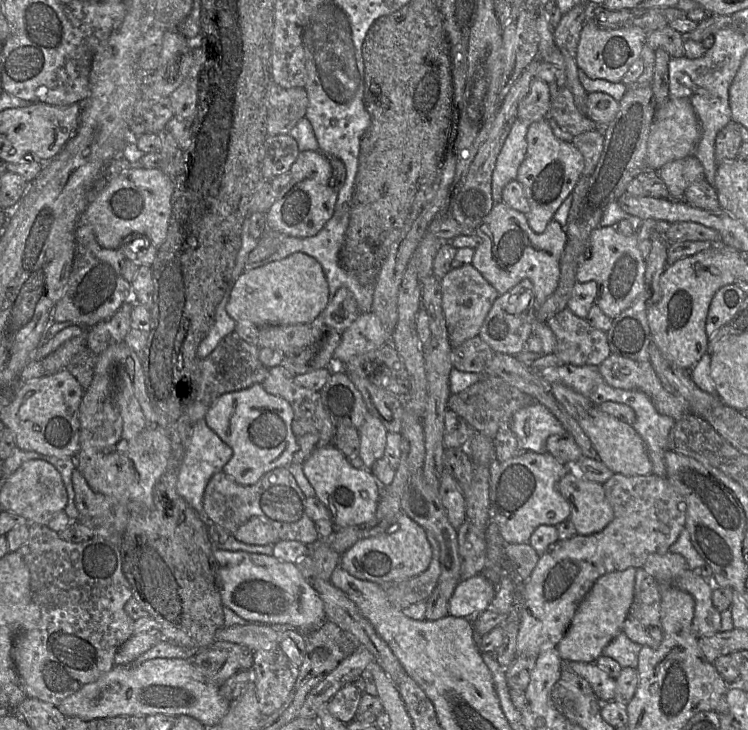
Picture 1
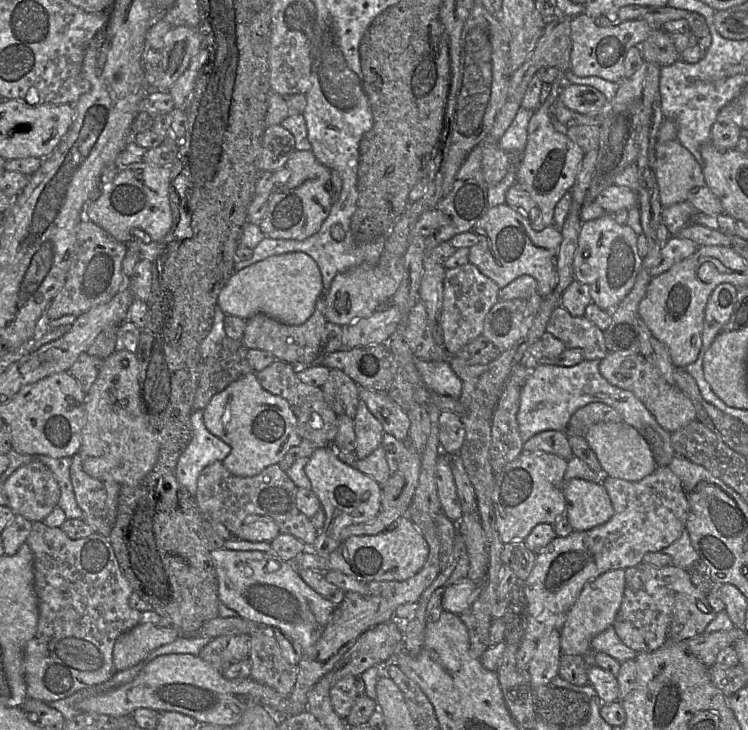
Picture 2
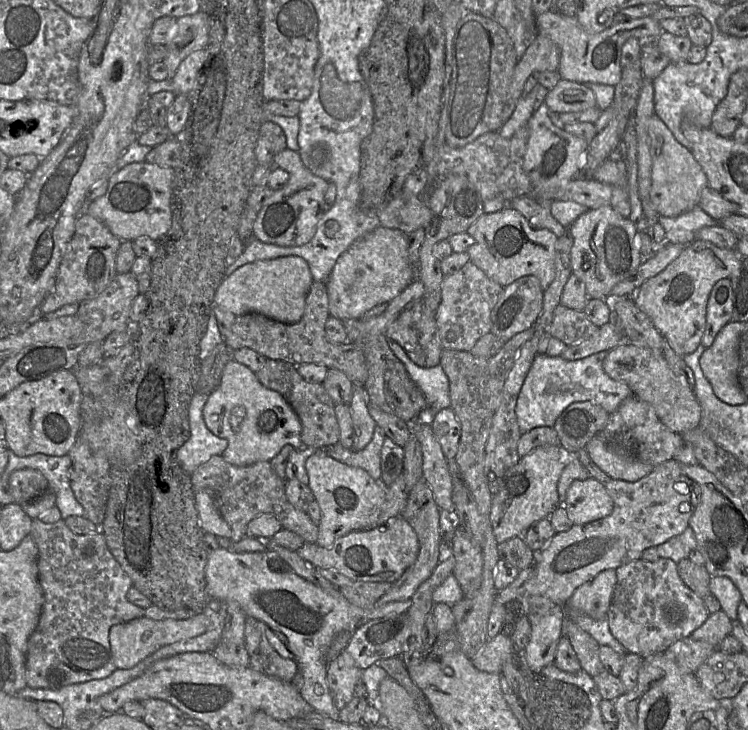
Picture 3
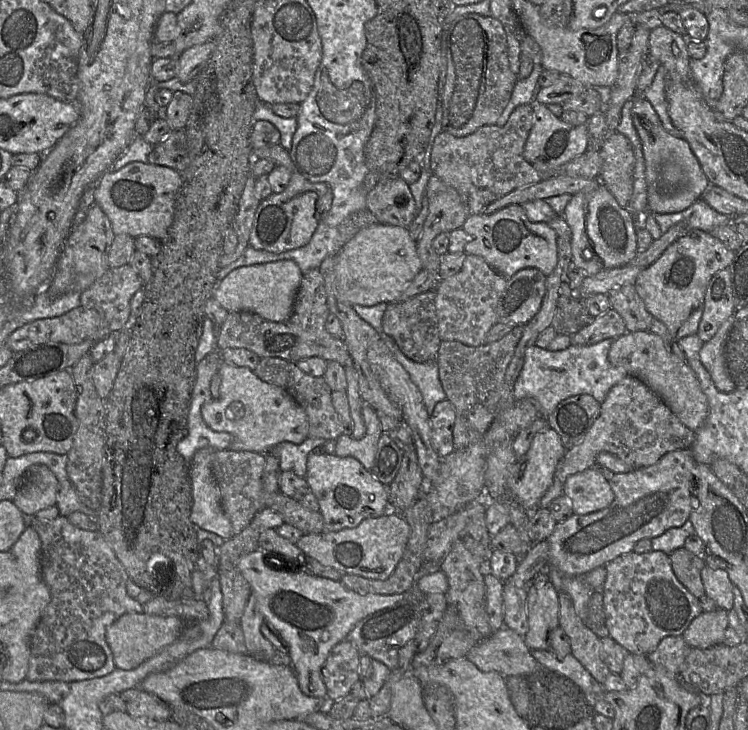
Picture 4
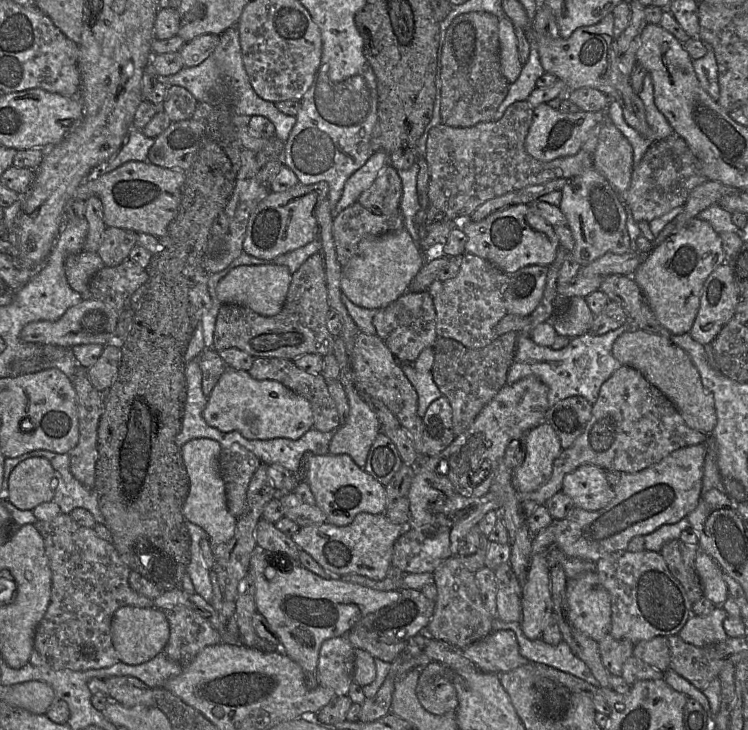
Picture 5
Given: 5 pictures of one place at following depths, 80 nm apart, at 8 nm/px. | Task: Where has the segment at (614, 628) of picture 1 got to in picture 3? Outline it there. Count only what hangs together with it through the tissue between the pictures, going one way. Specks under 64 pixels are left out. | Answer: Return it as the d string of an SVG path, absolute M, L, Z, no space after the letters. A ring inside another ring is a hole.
M616 569L601 571L575 590L567 602L568 608L594 619L607 618L616 582Z

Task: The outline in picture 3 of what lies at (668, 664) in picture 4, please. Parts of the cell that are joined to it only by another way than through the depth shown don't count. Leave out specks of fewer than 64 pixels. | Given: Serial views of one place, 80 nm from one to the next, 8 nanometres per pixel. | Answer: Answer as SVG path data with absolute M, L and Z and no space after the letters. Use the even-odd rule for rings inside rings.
M691 637L674 642L664 652L683 672L695 673L697 668L718 648Z

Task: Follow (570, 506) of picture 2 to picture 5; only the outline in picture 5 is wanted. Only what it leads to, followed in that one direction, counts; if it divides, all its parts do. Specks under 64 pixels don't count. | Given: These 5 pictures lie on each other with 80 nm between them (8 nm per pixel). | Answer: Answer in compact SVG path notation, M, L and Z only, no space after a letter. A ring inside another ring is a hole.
M591 464L566 474L562 491L572 499L575 507L586 511L603 509L615 498L605 470Z

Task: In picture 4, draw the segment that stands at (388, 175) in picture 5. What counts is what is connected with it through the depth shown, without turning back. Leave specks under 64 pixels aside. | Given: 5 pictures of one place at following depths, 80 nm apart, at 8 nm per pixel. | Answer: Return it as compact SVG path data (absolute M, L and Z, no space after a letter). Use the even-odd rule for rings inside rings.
M401 176L379 181L367 193L367 208L379 223L409 228L417 215L410 186Z

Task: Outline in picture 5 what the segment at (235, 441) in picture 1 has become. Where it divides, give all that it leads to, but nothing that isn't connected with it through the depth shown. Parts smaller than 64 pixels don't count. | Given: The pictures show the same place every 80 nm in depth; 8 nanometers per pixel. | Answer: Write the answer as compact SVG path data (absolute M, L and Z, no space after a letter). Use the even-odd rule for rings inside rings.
M228 368L208 396L205 422L222 432L239 432L248 440L297 440L313 428L310 403L273 380L255 380L248 371Z

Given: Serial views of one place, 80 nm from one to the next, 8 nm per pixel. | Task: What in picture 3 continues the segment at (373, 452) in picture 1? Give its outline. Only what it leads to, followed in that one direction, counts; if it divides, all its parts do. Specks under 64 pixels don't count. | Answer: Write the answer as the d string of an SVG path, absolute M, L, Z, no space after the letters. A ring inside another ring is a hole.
M363 386L353 387L352 399L349 404L353 422L352 450L364 449L372 439L377 426L368 411L368 398Z

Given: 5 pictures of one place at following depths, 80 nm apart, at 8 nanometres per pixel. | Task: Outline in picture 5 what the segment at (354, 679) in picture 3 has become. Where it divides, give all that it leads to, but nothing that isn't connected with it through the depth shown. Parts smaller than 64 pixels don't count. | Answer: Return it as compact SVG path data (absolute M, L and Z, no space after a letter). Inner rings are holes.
M346 636L325 640L319 651L320 685L330 688L335 696L347 696L354 682L355 647Z

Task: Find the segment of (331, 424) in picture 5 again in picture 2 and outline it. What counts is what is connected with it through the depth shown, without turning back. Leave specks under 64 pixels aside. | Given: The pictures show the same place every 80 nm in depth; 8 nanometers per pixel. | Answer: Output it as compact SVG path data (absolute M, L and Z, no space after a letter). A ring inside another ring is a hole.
M280 360L257 372L256 377L264 390L288 402L297 420L297 434L302 440L309 441L316 449L333 445L337 434L337 415L325 401L322 388L301 382L293 365Z

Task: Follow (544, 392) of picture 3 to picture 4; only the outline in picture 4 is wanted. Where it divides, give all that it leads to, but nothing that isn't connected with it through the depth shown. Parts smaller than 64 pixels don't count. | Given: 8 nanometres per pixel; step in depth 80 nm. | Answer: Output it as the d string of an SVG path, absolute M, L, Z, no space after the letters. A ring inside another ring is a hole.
M605 339L593 345L571 344L560 351L530 346L525 352L523 368L514 385L516 400L531 398L538 405L540 415L546 418L563 400L581 394L591 395L600 404L610 389L627 374L613 366L608 354L615 339Z

